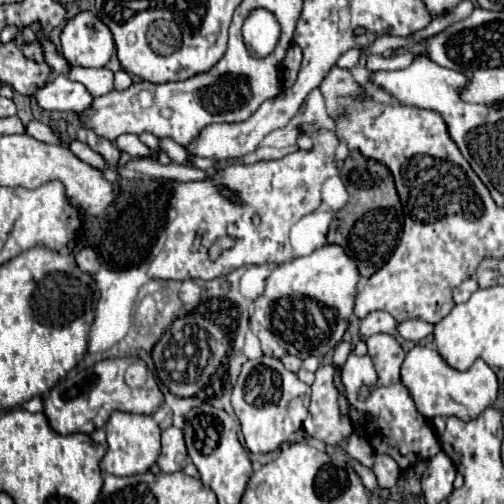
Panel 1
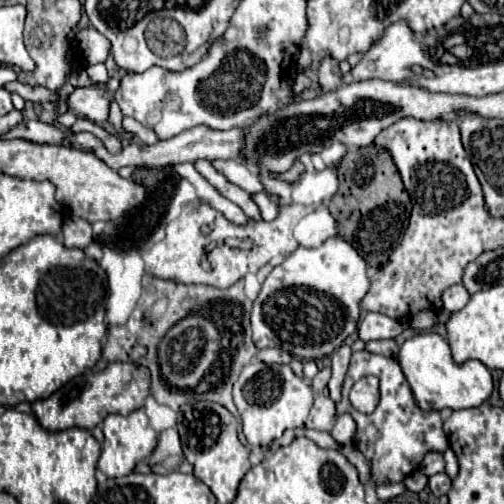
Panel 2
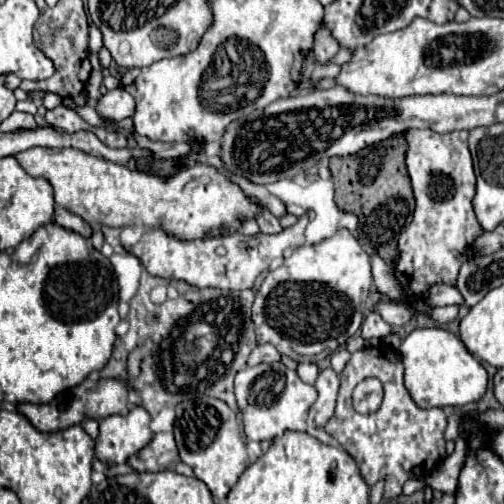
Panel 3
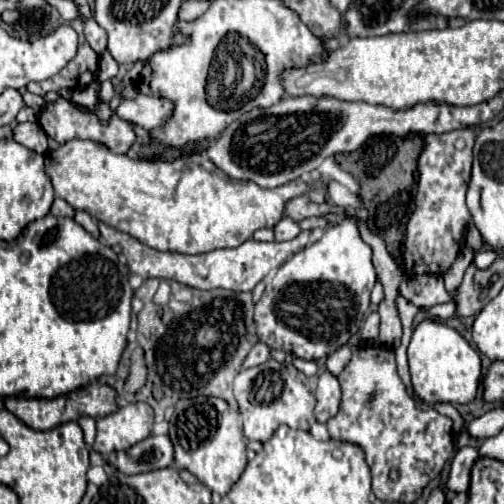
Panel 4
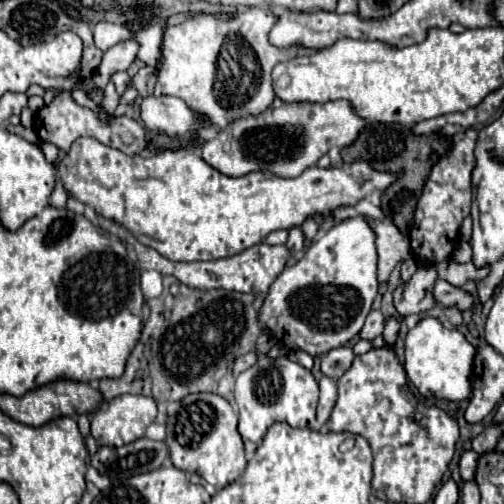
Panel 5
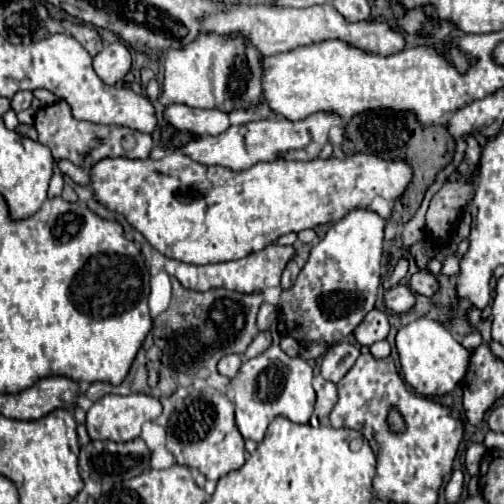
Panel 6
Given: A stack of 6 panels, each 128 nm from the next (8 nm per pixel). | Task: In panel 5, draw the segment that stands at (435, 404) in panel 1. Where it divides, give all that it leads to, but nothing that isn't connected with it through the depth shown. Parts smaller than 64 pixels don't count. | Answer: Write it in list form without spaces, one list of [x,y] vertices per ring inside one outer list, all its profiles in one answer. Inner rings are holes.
[[[436,318],[420,320],[406,336],[406,360],[404,370],[410,382],[416,386],[418,394],[424,398],[436,400],[466,400],[472,394],[472,362],[474,362],[474,346],[466,340],[460,330],[444,328]]]

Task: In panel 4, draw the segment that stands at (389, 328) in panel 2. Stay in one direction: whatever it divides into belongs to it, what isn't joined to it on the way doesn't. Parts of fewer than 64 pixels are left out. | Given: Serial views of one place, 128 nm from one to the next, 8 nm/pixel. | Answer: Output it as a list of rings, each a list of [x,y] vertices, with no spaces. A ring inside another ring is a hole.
[[[370,312],[364,326],[360,328],[360,338],[374,340],[374,338],[378,338],[378,332],[380,332],[380,316],[378,316],[378,312]]]

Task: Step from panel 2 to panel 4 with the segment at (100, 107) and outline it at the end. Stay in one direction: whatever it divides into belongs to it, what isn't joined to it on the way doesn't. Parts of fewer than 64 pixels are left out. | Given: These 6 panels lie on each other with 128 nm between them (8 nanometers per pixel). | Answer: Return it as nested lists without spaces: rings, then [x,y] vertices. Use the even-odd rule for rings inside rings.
[[[138,94],[132,100],[122,100],[116,108],[116,116],[128,120],[130,124],[138,124],[144,130],[160,128],[162,122],[172,114],[172,104],[164,98]]]

